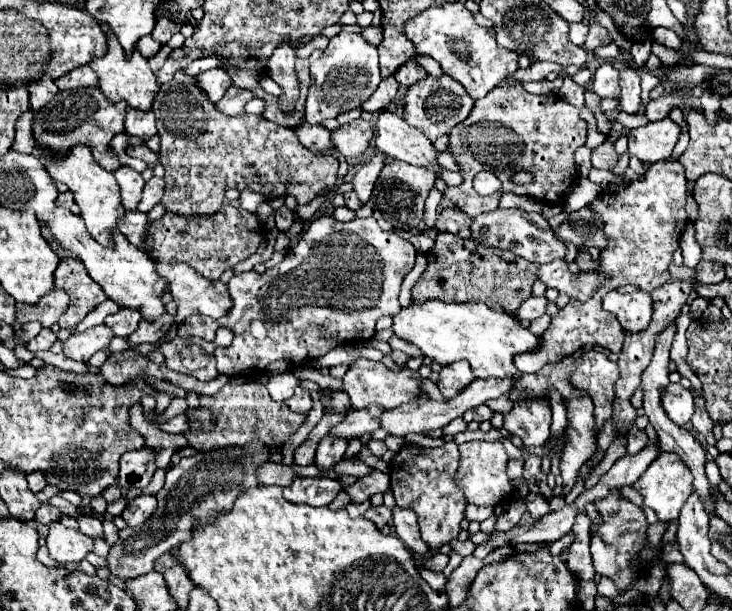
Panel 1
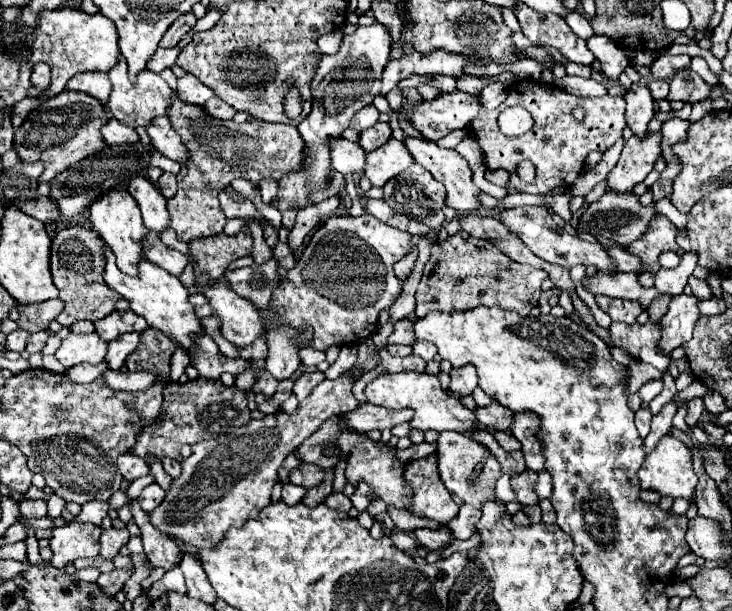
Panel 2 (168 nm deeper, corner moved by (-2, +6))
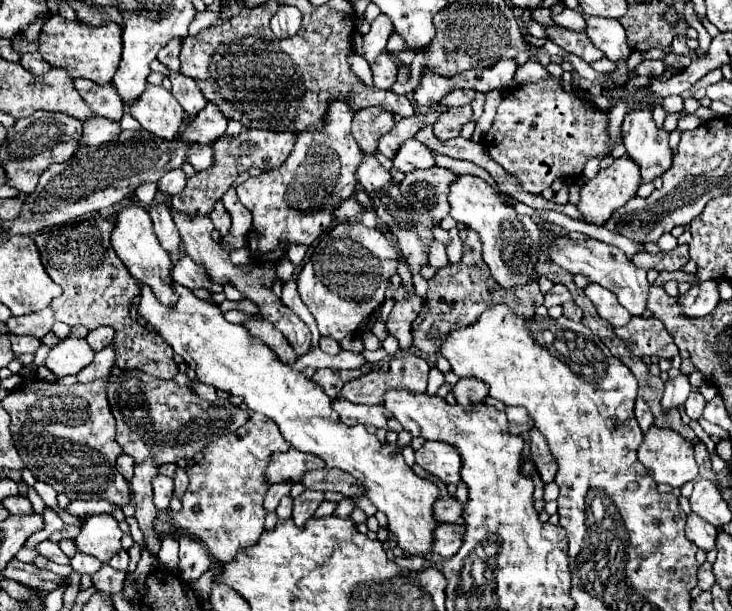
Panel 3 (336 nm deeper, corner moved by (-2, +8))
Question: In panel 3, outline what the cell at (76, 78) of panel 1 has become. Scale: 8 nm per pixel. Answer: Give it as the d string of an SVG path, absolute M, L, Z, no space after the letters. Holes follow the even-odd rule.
M75 78L73 82L75 82L75 90L79 90L79 94L87 102L87 106L91 106L91 110L97 116L111 118L111 120L121 120L123 100L119 98L119 94L115 94L113 84L99 86L97 82L91 82L91 80L85 80L85 78Z

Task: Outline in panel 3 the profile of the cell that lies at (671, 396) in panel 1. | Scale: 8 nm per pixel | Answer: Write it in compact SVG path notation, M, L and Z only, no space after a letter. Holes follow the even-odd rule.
M691 392L687 402L685 402L685 412L691 420L699 420L701 412L705 408L705 398L701 396L701 392Z

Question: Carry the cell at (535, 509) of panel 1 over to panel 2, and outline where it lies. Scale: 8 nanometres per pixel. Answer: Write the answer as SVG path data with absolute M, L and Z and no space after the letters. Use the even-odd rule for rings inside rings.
M525 470L523 474L519 474L517 478L511 478L511 486L517 494L517 500L525 506L529 504L539 504L539 498L535 494L535 482L537 482L537 474L531 470Z

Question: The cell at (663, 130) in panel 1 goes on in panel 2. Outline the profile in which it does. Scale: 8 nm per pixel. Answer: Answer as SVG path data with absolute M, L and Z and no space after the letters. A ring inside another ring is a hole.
M651 134L651 140L629 138L623 146L617 166L607 174L607 188L613 192L633 192L635 184L643 182L645 176L653 170L655 160L659 158L661 134Z

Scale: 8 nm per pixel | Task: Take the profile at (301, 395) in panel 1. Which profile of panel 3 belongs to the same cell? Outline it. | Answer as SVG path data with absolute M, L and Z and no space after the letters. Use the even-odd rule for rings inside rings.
M325 368L325 370L315 370L313 382L317 386L321 386L329 398L337 398L339 390L343 388L343 384L353 380L353 378L357 378L357 376L361 376L361 372L357 372L357 370L341 370L339 372L339 370Z

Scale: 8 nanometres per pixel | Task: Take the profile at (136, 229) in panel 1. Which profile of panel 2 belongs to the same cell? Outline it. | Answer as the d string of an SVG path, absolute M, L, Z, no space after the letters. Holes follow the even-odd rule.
M151 232L147 236L147 240L145 240L145 250L147 250L147 258L151 262L155 262L157 266L165 268L173 276L181 276L183 268L187 266L187 256L183 256L181 252L177 252L173 248L163 246L161 238L159 236L151 236Z

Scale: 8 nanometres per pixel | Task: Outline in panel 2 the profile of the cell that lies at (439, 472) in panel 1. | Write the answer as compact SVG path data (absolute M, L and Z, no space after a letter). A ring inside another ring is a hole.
M435 454L419 460L411 460L405 468L407 482L415 488L415 500L411 500L409 512L447 524L459 512L459 506L453 502L451 494L443 486L439 472L435 468Z

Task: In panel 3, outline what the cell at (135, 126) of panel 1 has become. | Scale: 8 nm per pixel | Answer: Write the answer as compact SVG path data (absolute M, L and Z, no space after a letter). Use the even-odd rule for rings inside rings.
M187 144L187 162L195 168L195 170L205 170L213 164L213 152L209 146L203 144Z

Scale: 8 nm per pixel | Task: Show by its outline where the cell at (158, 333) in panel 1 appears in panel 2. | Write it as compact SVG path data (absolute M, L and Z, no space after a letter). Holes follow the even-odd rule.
M129 332L129 334L123 334L117 340L109 342L107 356L105 356L107 368L109 370L121 370L125 356L129 356L137 348L137 344L139 344L139 332Z

